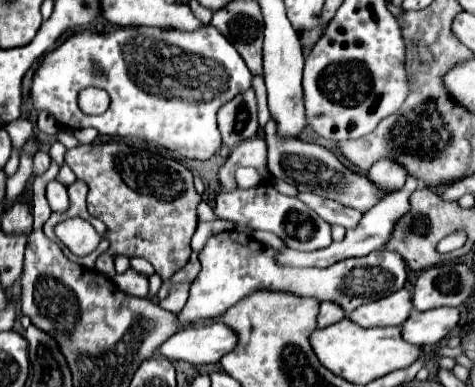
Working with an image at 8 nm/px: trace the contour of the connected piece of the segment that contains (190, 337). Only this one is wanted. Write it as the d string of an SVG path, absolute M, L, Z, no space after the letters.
M211 323L201 327L189 327L171 335L161 347L159 353L171 361L183 359L193 365L219 363L237 345L235 331L223 323Z

